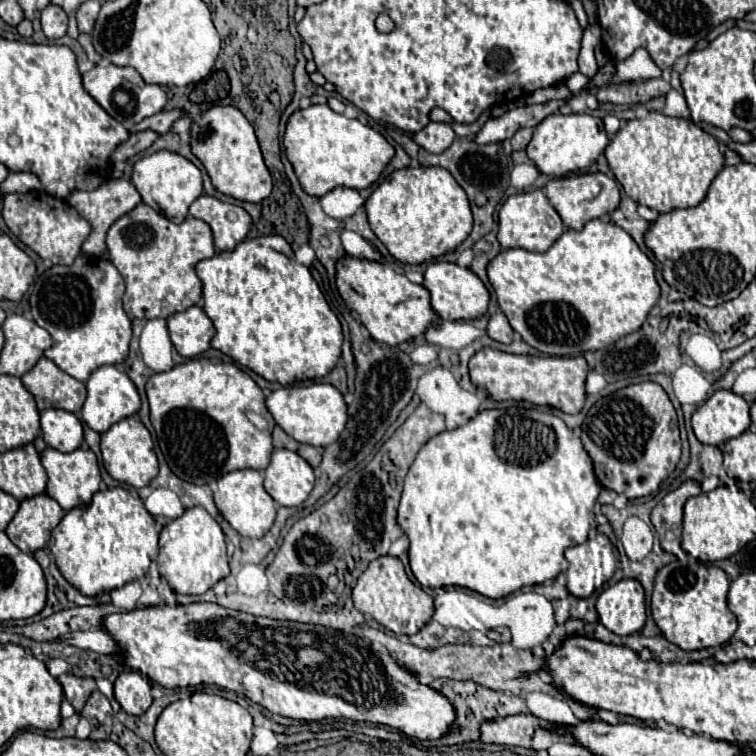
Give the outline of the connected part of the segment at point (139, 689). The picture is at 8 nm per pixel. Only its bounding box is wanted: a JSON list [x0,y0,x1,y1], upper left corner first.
[114,671,152,715]

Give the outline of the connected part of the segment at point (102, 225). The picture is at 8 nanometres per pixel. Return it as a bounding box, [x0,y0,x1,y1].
[68,179,142,257]

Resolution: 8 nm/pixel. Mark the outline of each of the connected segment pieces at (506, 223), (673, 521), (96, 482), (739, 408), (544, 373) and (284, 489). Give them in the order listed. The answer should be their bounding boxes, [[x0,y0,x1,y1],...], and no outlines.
[[498,189,562,251],[652,479,702,555],[42,447,100,511],[692,391,748,445],[472,349,588,413],[264,449,314,507]]

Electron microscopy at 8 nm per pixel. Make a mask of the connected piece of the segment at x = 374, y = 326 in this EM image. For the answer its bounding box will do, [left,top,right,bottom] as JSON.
[336,255,436,347]

